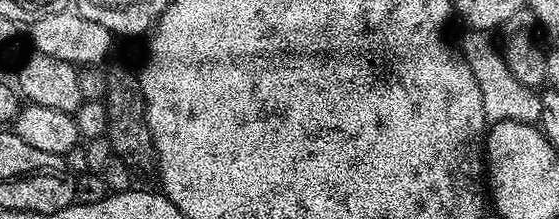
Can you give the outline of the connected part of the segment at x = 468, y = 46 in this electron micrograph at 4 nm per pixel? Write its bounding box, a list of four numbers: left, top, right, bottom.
[459,30,540,123]

